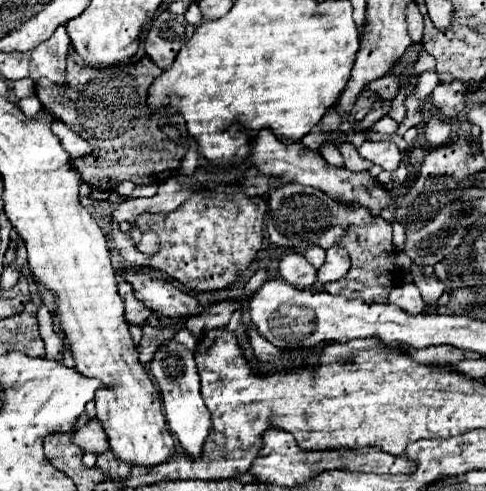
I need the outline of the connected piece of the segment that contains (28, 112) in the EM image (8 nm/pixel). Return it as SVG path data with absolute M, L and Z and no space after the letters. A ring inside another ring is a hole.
M35 94L29 96L29 98L19 100L19 106L21 106L21 110L23 110L23 114L27 118L33 118L33 116L37 116L41 112L41 102L39 102L39 98Z

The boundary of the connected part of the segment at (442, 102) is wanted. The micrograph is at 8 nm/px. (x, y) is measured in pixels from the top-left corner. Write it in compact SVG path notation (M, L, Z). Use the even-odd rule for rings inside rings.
M453 82L451 86L447 84L439 84L433 94L431 94L431 100L433 100L433 106L439 108L443 112L443 118L451 118L455 116L457 112L463 110L463 86L459 86L459 82Z

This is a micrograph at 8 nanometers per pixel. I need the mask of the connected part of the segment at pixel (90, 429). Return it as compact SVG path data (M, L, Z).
M91 420L83 428L79 428L73 434L73 444L79 446L83 452L93 452L95 456L101 456L109 450L107 436L103 434L103 428L99 426L97 420Z

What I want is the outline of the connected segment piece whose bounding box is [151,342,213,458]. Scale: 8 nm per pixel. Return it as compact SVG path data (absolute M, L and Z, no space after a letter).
M177 342L163 344L151 360L151 376L155 378L161 400L165 404L165 418L167 418L171 432L177 436L177 440L181 442L187 456L201 458L203 444L209 438L213 424L211 424L211 414L209 414L209 410L201 398L199 372L197 372L193 354Z

